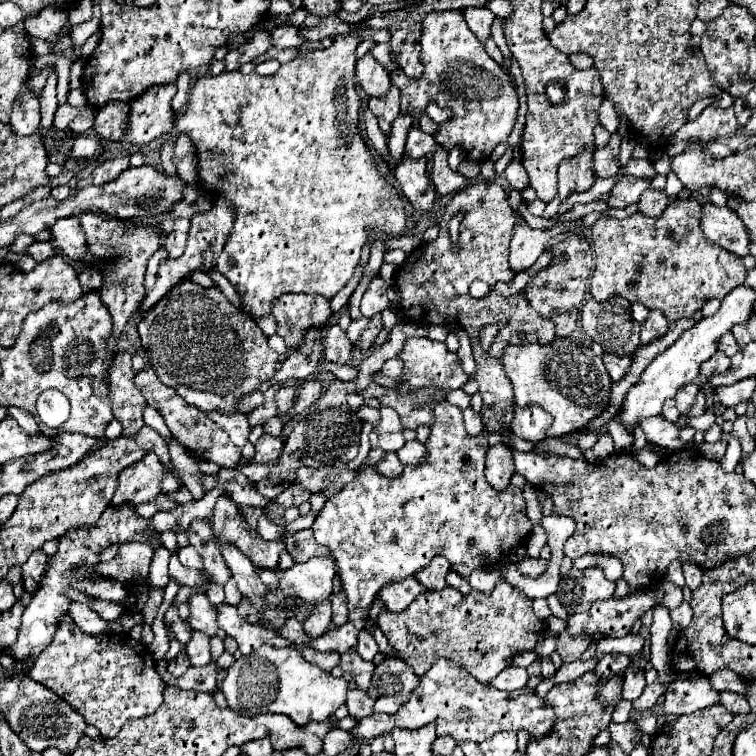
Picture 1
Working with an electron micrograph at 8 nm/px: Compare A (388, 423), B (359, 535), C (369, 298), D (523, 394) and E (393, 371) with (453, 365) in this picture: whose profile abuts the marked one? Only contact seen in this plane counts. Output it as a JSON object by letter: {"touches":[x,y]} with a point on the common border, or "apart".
{"A":{"touches":[395,411]},"B":{"touches":[432,411]},"C":"apart","D":"apart","E":{"touches":[402,367]}}

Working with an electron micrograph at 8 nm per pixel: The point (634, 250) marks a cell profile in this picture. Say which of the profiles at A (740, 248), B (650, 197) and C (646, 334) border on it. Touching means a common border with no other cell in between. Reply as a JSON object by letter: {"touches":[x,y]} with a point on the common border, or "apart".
{"A":{"touches":[708,239]},"B":{"touches":[654,217]},"C":{"touches":[661,313]}}

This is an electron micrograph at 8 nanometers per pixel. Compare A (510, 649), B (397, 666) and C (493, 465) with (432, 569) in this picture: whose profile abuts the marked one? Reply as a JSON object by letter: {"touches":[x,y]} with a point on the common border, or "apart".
{"A":{"touches":[436,589]},"B":"apart","C":"apart"}

